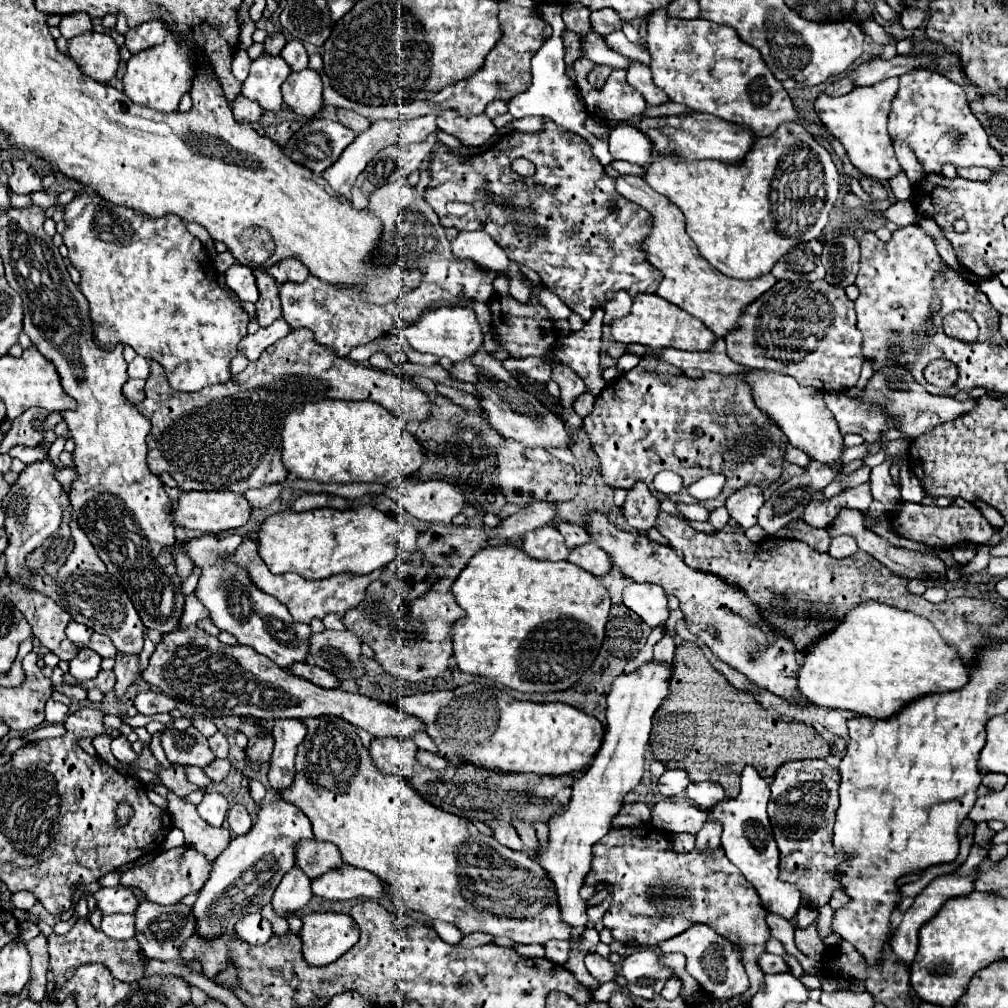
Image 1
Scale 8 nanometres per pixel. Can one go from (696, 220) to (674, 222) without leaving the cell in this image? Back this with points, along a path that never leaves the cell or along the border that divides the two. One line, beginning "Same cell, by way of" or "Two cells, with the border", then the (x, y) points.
Two cells, with the border (644, 177), (644, 181), (655, 192), (666, 196), (683, 212), (687, 234), (695, 243), (695, 246), (697, 246), (699, 254), (718, 271)

